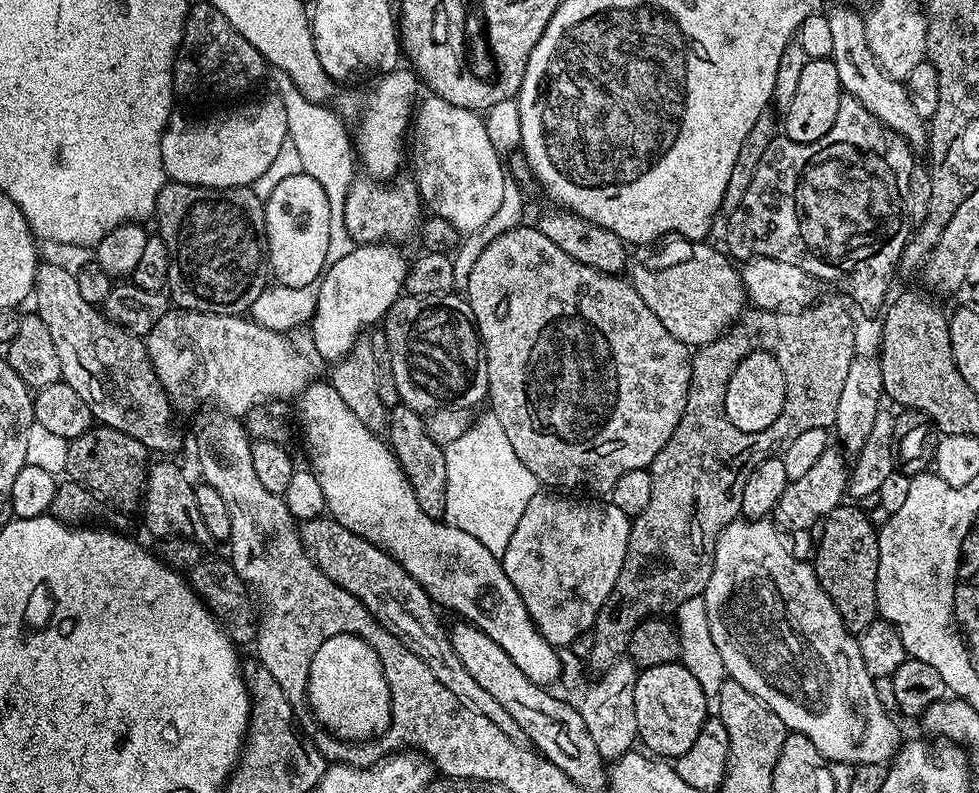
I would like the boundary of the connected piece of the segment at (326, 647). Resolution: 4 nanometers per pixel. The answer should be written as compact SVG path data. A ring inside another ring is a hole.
M349 632L332 635L315 651L307 696L320 724L340 740L365 743L383 737L392 725L392 699L380 653L373 643Z

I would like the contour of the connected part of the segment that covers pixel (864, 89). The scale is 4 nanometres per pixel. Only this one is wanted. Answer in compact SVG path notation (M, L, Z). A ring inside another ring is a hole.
M852 8L827 9L826 15L834 37L834 50L830 58L838 69L838 80L841 82L843 91L849 96L858 98L862 106L866 106L866 110L870 110L870 114L878 118L878 122L882 122L890 130L902 136L909 148L927 149L929 125L922 118L922 114L915 112L907 87L901 81L887 76L882 66L878 66L874 54L870 54L870 46L866 42L865 17L859 16Z

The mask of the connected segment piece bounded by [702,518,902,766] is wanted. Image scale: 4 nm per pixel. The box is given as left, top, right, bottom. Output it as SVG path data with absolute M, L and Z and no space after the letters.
M737 518L726 525L716 543L710 582L706 582L706 590L702 597L702 603L704 603L702 615L708 619L710 638L714 638L714 646L718 646L718 654L722 654L727 679L738 682L738 686L746 686L746 690L750 690L750 694L754 694L754 698L766 702L766 706L770 706L770 710L774 710L774 714L778 714L778 718L782 718L784 727L788 729L789 733L797 732L810 738L810 742L814 742L814 746L818 746L818 750L826 759L845 766L857 764L887 765L901 747L902 739L900 740L900 732L896 729L895 722L888 717L891 716L889 709L884 708L882 702L878 702L876 682L873 676L867 672L858 639L842 622L842 618L838 614L834 602L826 594L826 590L822 590L816 577L815 567L809 561L807 564L806 561L792 556L791 550L793 551L793 549L787 543L784 545L780 541L779 535L781 536L781 533L771 519L745 520Z

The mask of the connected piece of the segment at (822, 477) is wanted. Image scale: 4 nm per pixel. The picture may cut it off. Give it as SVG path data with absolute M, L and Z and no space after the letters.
M830 446L824 451L822 458L818 458L818 462L814 462L814 467L807 474L802 474L802 478L797 480L788 481L782 498L778 498L774 520L785 533L788 531L792 535L791 543L793 545L808 543L811 545L814 533L823 525L830 510L837 508L843 501L847 493L850 471L845 457L847 458L847 455L839 447Z

